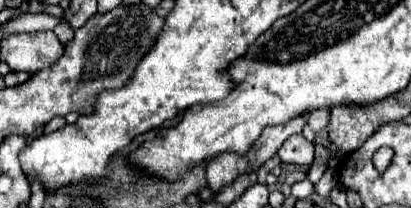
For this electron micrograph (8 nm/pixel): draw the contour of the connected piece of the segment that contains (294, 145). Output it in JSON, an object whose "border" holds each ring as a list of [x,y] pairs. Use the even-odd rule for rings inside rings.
{"border":[[[301,134],[287,138],[277,154],[279,154],[281,162],[299,164],[299,166],[307,166],[307,168],[313,164],[313,158],[315,158],[313,144],[309,140],[305,140]]]}

